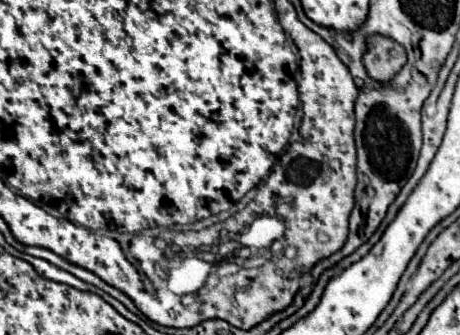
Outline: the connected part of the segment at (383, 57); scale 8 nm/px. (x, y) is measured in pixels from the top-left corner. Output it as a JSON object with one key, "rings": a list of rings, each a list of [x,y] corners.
{"rings":[[[383,35],[367,37],[367,51],[363,55],[363,65],[371,79],[387,83],[405,65],[405,61],[407,61],[405,49],[397,41]]]}

